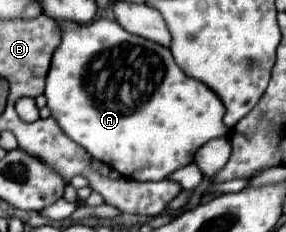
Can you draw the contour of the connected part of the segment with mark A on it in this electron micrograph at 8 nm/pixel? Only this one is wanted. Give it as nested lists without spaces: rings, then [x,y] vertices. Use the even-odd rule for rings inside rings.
[[[108,18],[90,24],[58,24],[62,26],[62,44],[54,52],[44,92],[52,118],[76,144],[124,178],[140,182],[164,180],[174,170],[194,162],[194,154],[202,144],[228,132],[222,122],[224,104],[218,94],[200,80],[184,74],[174,62],[170,48],[134,36]]]

